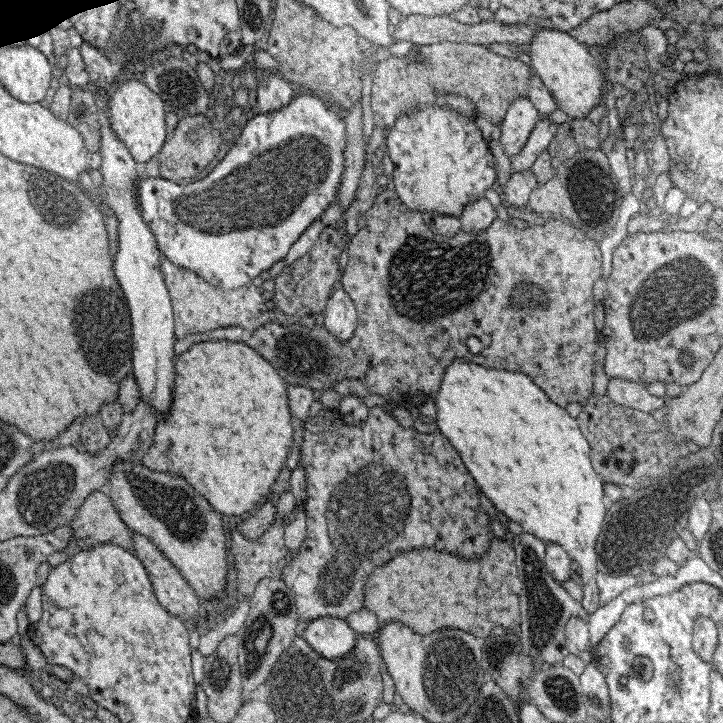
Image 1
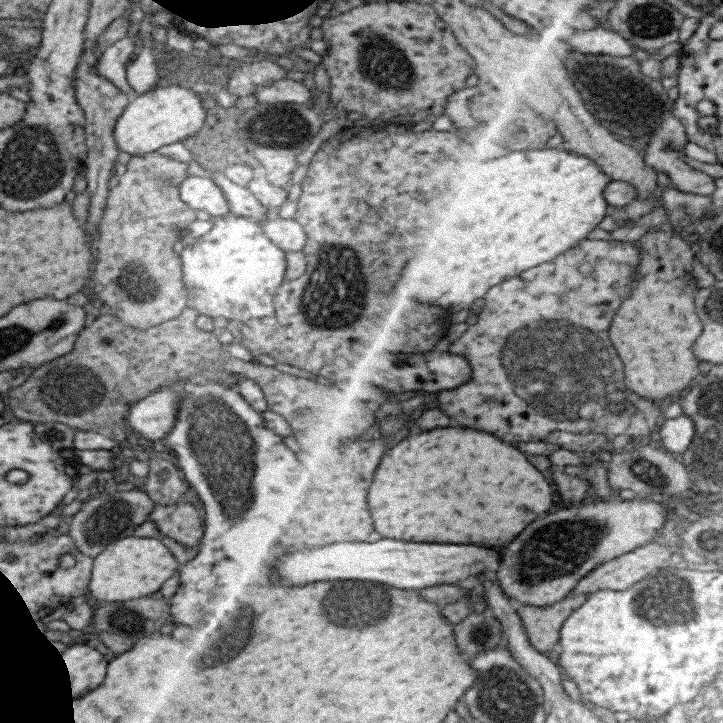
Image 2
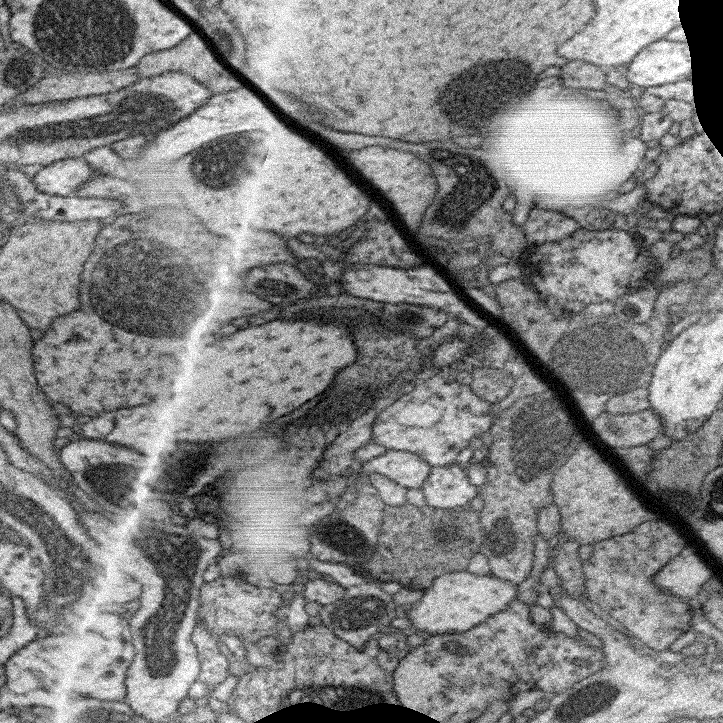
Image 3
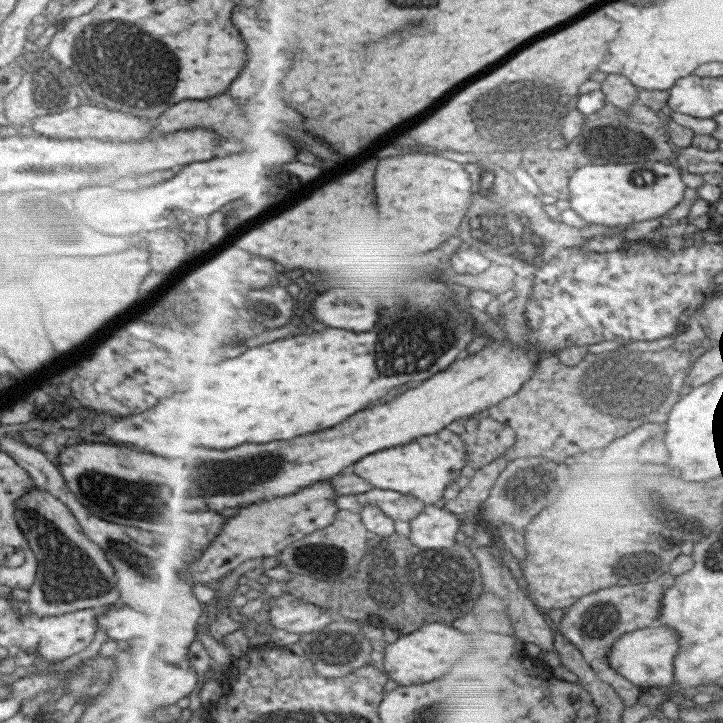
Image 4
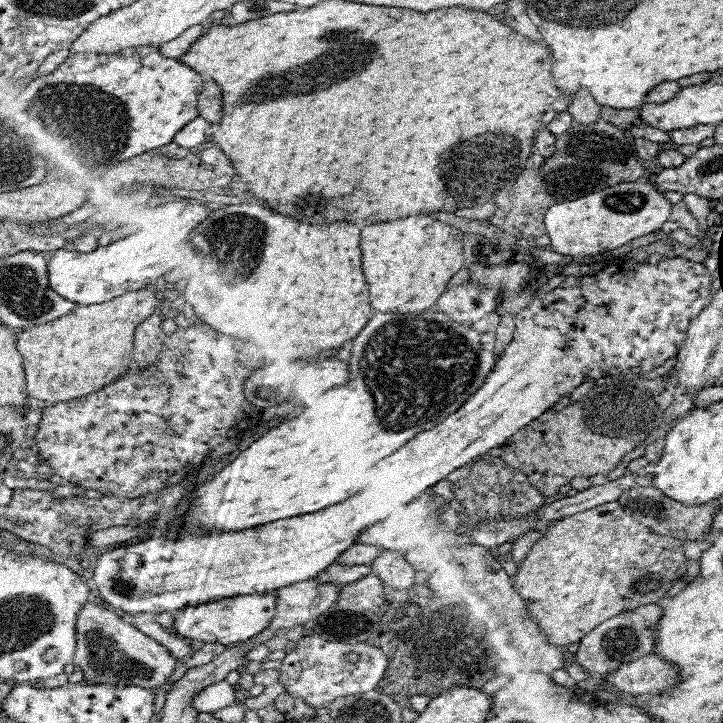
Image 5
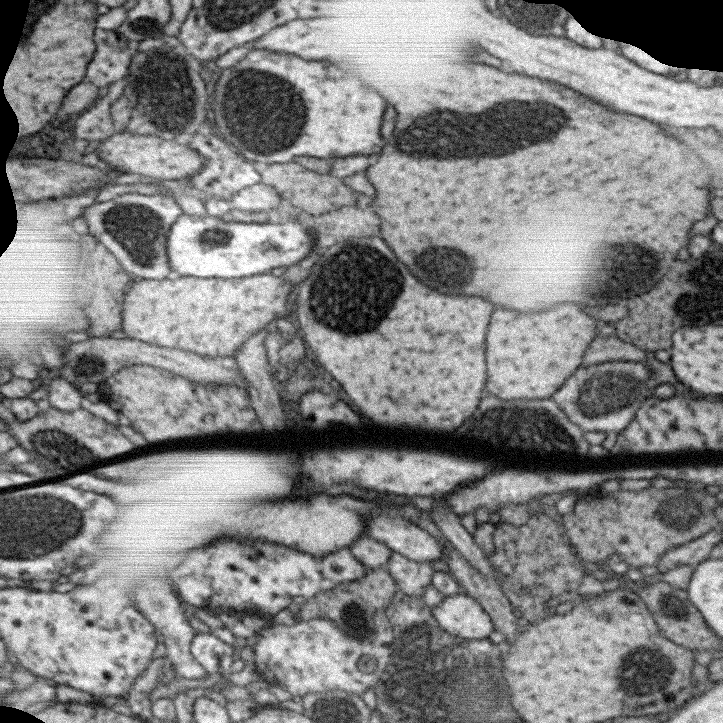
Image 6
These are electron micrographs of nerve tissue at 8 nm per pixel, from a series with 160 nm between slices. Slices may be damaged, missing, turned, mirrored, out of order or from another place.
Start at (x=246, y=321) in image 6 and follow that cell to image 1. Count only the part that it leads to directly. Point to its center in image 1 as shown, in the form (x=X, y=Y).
(x=427, y=591)

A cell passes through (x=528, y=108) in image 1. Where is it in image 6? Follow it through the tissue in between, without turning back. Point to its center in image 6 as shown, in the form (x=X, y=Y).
(x=459, y=615)

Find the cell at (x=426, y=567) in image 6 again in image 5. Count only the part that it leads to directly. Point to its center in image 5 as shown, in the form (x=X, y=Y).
(x=392, y=569)

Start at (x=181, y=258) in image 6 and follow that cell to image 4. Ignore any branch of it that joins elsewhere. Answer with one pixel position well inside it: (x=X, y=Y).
(x=202, y=188)

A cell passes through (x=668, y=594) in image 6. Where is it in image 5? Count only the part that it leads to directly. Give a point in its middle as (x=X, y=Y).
(x=691, y=522)

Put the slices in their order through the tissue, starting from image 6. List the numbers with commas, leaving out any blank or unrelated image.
6, 5, 4, 3, 2, 1

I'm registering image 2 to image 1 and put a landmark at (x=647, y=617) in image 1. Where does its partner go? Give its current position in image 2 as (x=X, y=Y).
(x=701, y=108)

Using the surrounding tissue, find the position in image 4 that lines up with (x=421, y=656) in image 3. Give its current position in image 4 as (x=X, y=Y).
(x=414, y=695)

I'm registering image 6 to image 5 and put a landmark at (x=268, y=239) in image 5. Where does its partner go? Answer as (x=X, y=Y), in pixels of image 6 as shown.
(x=406, y=288)

